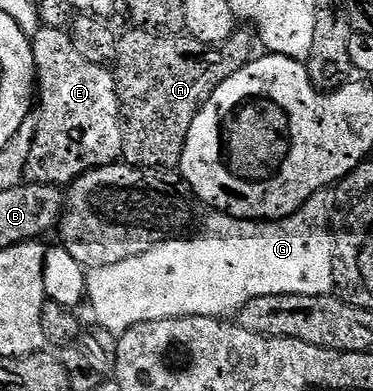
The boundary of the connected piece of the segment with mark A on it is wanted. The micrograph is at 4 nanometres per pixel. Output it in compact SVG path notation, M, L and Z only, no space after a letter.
M144 27L129 28L128 34L120 37L120 49L114 62L116 94L120 100L120 116L124 126L123 160L137 169L171 170L179 166L182 151L186 147L186 135L190 135L190 123L201 107L214 95L214 91L234 71L253 60L252 37L244 27L237 28L227 43L213 47L203 45L191 35L165 35Z

